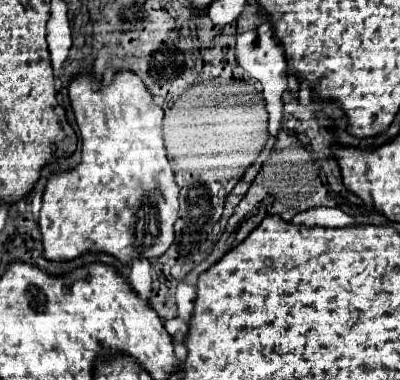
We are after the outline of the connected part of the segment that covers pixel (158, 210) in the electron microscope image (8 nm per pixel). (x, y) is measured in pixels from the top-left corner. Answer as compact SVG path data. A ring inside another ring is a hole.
M128 70L118 72L108 86L104 86L100 82L100 90L92 90L94 82L96 82L96 78L92 78L90 74L86 74L86 76L82 74L70 84L70 104L72 104L72 110L76 116L76 124L80 126L80 132L82 132L82 162L72 172L50 176L50 180L46 184L44 198L42 198L42 210L40 210L40 232L42 232L42 244L44 244L44 258L56 260L56 262L66 262L66 260L76 260L88 252L110 254L110 256L118 258L122 264L130 264L130 260L134 260L134 258L144 258L144 260L160 258L174 242L174 222L178 218L178 184L174 180L174 172L170 168L170 162L168 162L166 150L164 150L164 142L162 142L162 114L164 114L164 110L158 104L154 104L152 94L146 90L142 80L134 72L128 72Z

